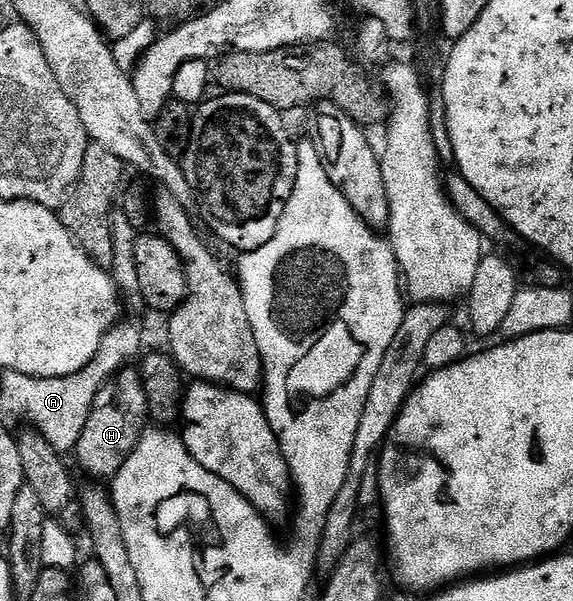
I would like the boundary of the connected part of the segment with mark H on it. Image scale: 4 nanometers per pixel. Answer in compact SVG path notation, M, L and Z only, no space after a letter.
M125 368L109 381L94 400L86 428L82 428L82 436L76 445L74 458L80 461L81 468L90 477L111 480L134 452L149 422L144 380L140 377L139 369Z

